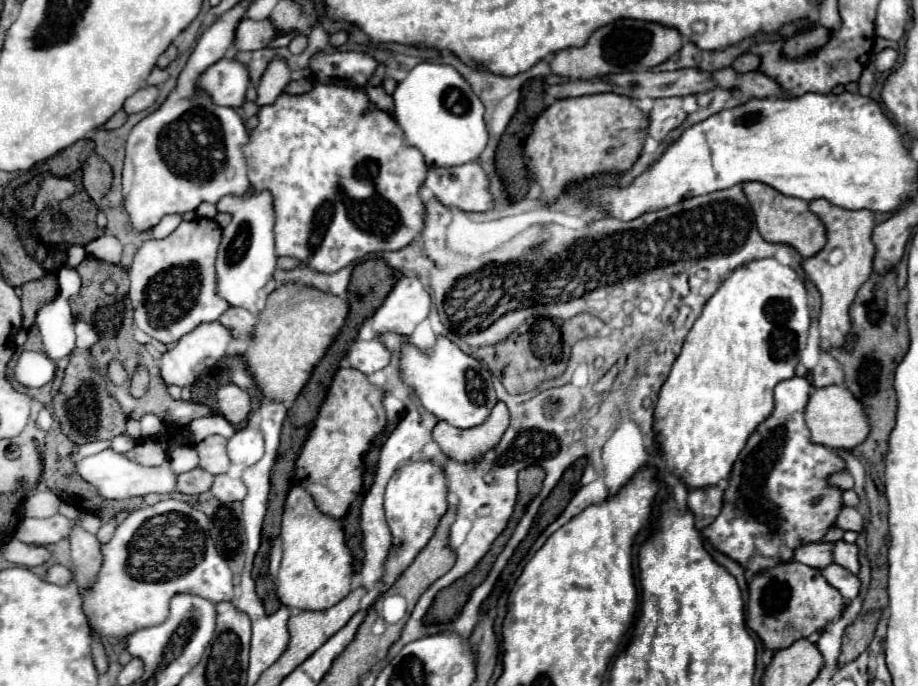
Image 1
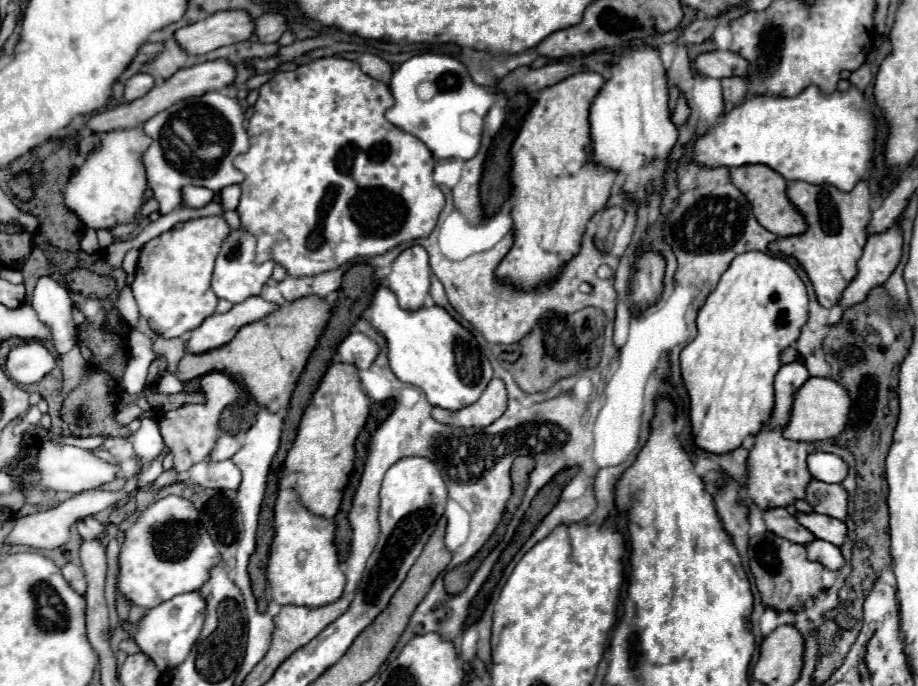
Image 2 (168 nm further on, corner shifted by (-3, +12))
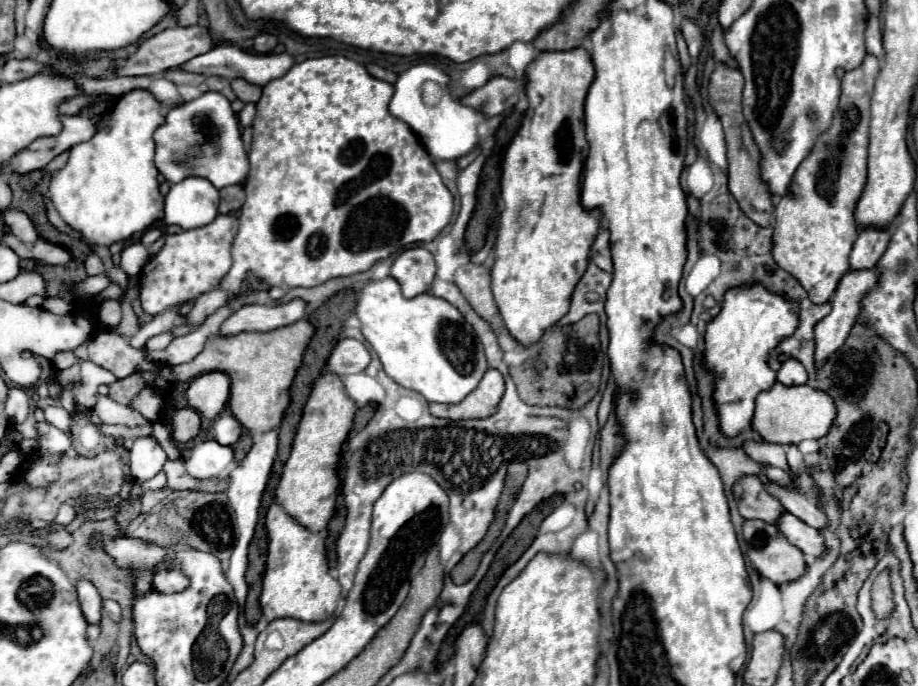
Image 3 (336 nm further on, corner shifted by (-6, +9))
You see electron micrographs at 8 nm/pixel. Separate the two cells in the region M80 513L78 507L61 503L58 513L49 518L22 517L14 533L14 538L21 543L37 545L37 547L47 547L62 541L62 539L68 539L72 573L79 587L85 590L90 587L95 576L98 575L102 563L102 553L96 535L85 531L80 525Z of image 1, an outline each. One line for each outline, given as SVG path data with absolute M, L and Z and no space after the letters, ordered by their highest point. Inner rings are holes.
M61 503L58 514L73 521L68 536L72 573L76 583L84 590L90 587L100 570L102 553L96 535L90 534L80 525L80 509L71 504Z
M58 513L49 518L22 517L14 538L27 545L47 547L68 539L72 526L72 520Z

